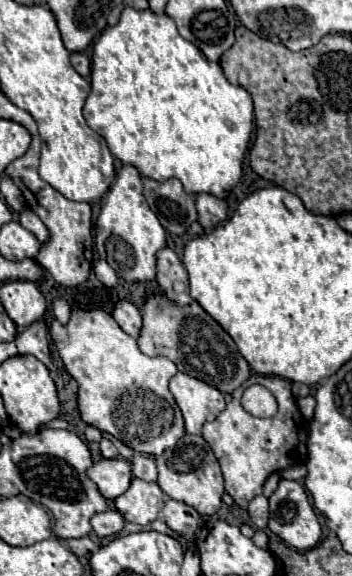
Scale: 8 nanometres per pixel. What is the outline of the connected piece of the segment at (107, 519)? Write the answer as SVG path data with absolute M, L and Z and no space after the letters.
M108 510L108 512L100 512L94 514L92 522L92 530L96 532L96 536L112 536L118 534L124 528L124 518L118 510Z

